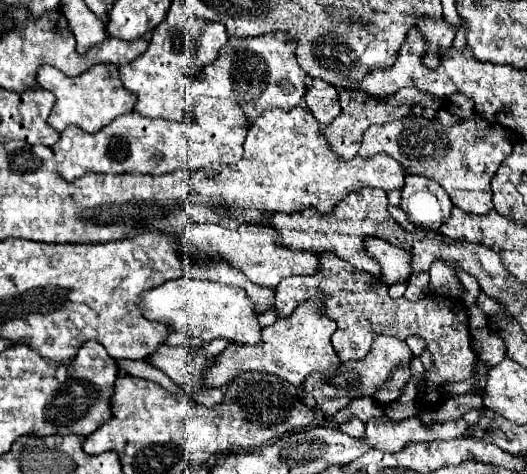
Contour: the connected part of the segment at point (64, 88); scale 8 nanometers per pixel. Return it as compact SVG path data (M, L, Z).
M98 64L74 78L60 74L60 70L52 66L42 66L38 72L38 82L42 88L48 88L56 96L56 104L52 108L52 114L48 116L48 124L58 132L62 132L66 126L78 126L86 132L98 132L120 114L132 110L136 104L136 96L122 86L118 68L110 64Z

